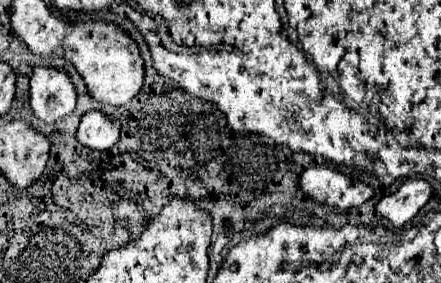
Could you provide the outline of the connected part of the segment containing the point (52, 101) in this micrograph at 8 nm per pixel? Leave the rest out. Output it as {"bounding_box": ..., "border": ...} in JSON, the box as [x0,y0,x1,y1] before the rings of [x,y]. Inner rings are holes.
{"bounding_box":[30,66,76,124],"border":[[[38,66],[30,78],[30,106],[46,124],[56,124],[74,112],[76,90],[64,70]]]}

